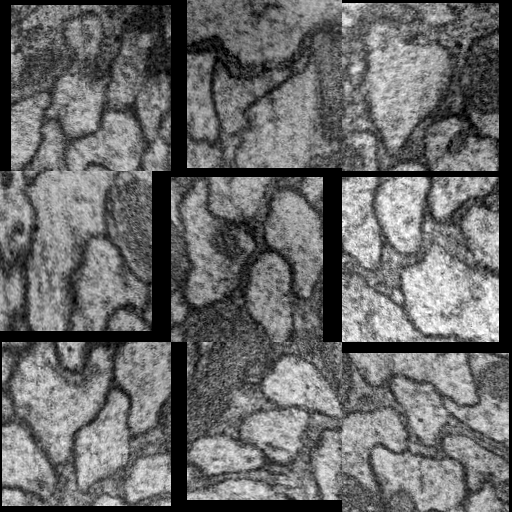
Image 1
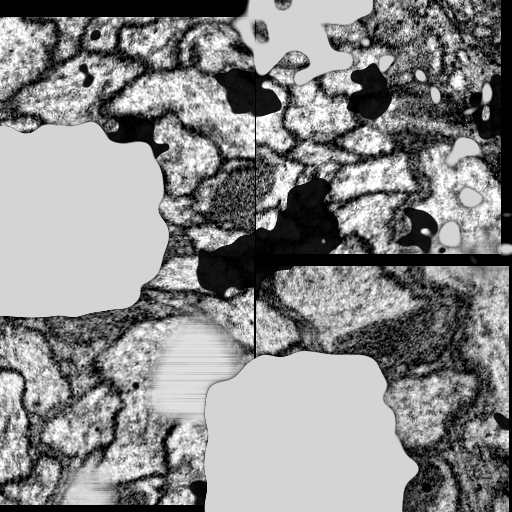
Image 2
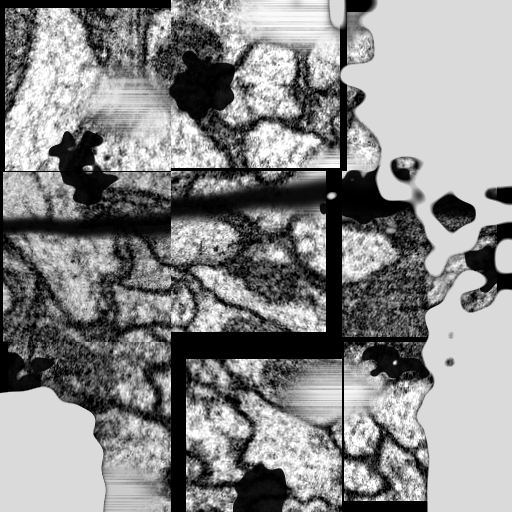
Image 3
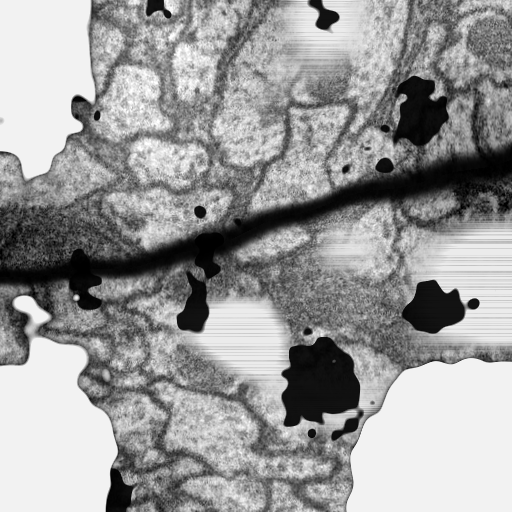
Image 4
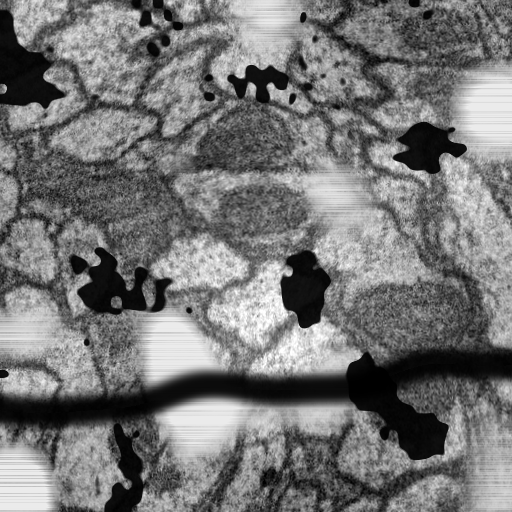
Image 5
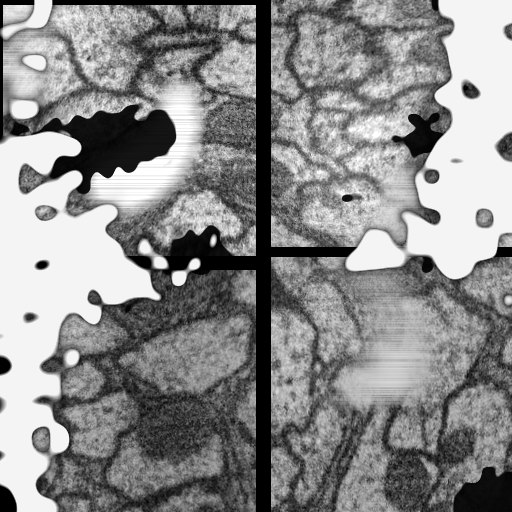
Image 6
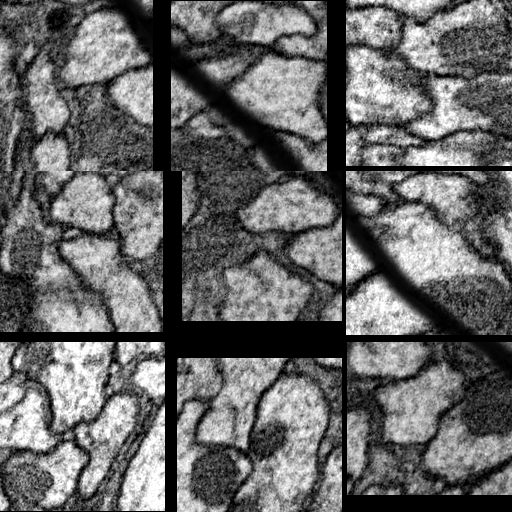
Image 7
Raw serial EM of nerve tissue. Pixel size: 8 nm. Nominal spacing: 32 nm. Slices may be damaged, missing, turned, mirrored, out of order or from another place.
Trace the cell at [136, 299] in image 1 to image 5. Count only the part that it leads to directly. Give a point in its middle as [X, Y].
[177, 85]

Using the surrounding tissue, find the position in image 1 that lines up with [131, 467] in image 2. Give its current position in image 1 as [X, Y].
[456, 371]

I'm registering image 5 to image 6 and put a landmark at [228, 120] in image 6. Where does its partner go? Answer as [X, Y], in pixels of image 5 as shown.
[240, 134]

